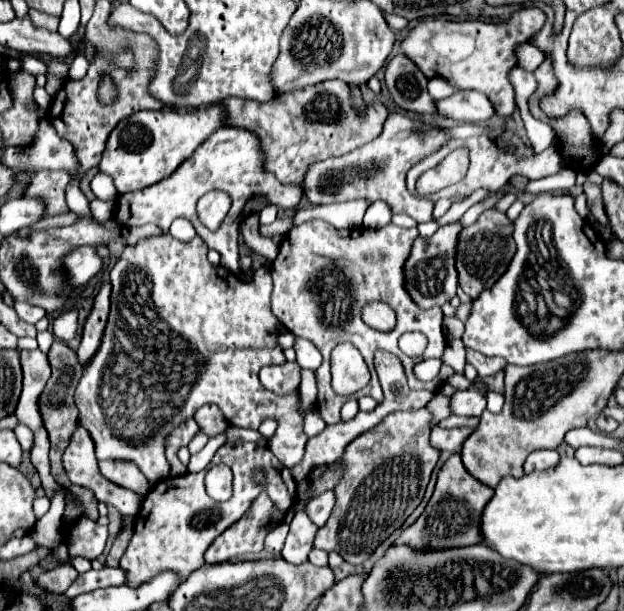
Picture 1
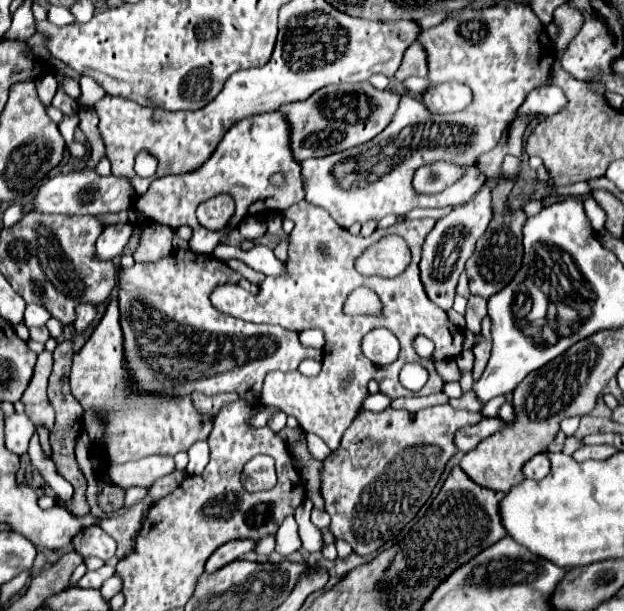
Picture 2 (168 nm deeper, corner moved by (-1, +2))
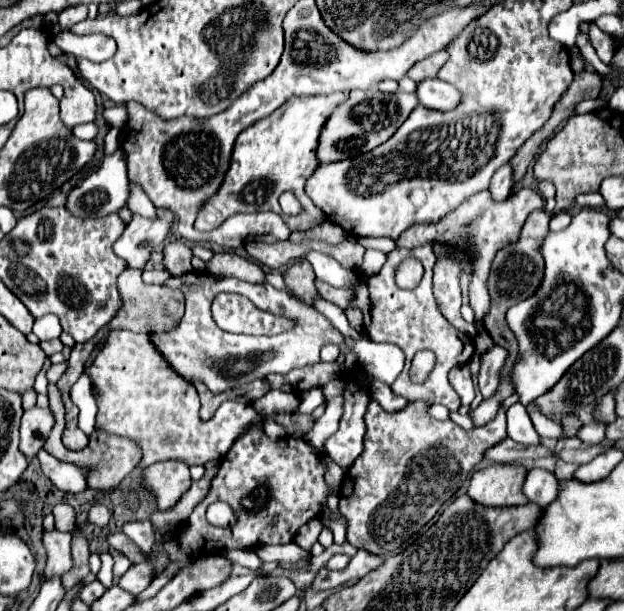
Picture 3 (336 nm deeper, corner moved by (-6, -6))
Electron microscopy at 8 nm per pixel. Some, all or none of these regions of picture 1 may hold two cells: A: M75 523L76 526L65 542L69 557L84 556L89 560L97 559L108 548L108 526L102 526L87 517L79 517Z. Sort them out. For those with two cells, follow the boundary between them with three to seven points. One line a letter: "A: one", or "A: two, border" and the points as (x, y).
A: one

